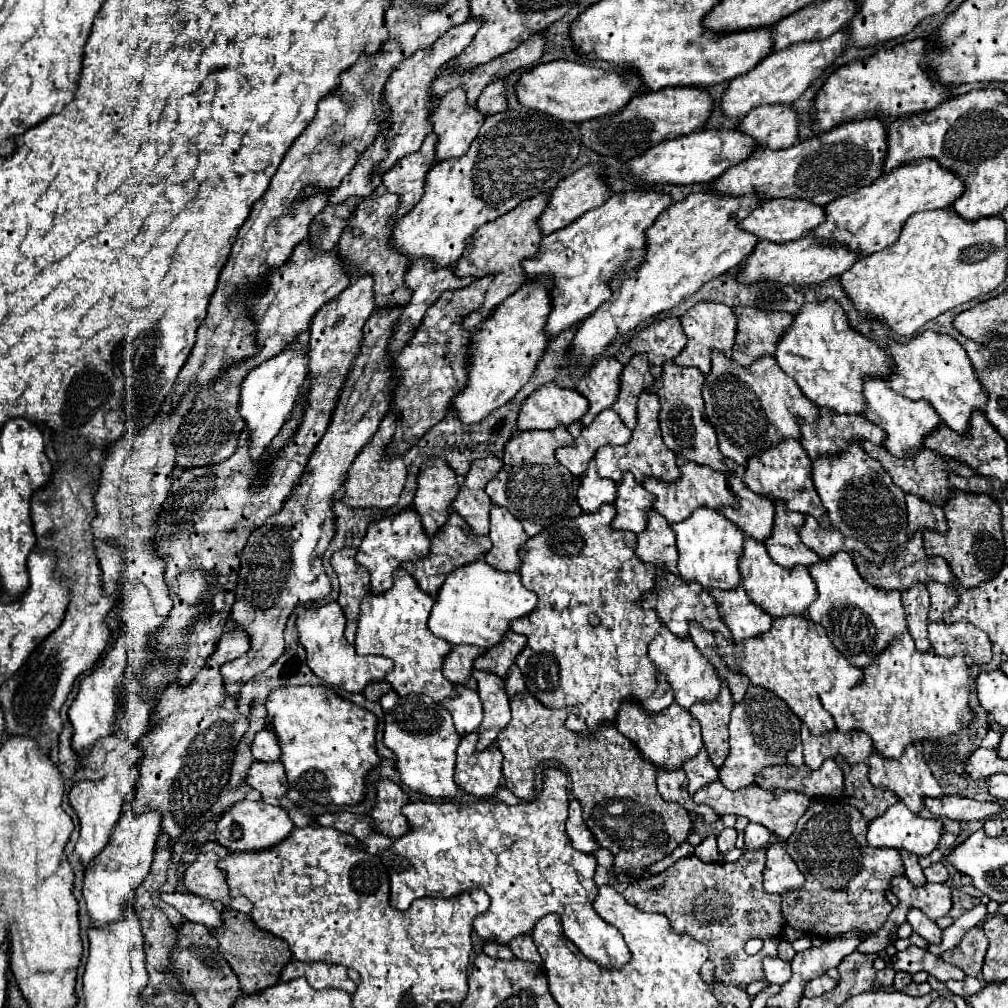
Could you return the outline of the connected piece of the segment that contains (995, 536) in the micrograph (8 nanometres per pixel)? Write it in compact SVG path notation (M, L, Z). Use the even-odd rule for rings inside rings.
M950 488L950 500L946 500L944 504L944 514L948 522L948 530L944 534L942 532L922 532L926 552L930 556L942 556L950 564L950 570L954 572L954 578L958 580L962 588L974 588L980 582L994 578L1004 562L1004 536L1002 536L1002 524L1000 524L1000 508L996 500L984 494L970 494L970 492Z

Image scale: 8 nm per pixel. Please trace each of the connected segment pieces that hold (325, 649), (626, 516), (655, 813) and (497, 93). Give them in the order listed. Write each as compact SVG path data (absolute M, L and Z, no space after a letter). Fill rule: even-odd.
M328 602L318 608L306 608L298 614L296 620L296 628L300 632L300 644L308 654L308 666L312 668L312 672L318 678L322 678L326 684L332 684L336 688L348 692L362 692L368 682L382 680L386 672L394 668L394 664L390 658L384 656L356 654L354 646L348 644L348 640L344 638L344 626L346 626L346 616L336 602Z
M626 472L622 484L618 484L618 496L614 500L616 516L612 522L614 530L630 530L640 534L646 528L646 514L652 508L654 496Z
M526 690L510 698L510 708L512 708L512 720L498 734L496 740L500 752L504 754L502 774L506 788L514 792L520 800L528 802L534 798L534 772L538 764L546 760L558 762L570 778L572 794L582 804L584 822L592 830L598 844L614 854L616 874L624 872L628 880L648 878L648 874L644 874L644 868L668 856L678 844L682 844L688 838L692 828L692 816L680 804L666 802L662 800L662 796L658 796L656 790L658 768L654 768L654 764L646 764L646 760L638 756L638 748L634 748L634 744L626 736L622 736L614 724L600 724L598 730L592 734L576 734L564 726L570 708L546 708L538 704L538 700L530 696Z
M500 78L500 80L494 80L492 84L488 84L484 88L484 92L480 94L476 108L480 112L484 112L484 114L496 114L496 112L506 110L508 108L508 100L506 100L504 84L506 84L506 78Z

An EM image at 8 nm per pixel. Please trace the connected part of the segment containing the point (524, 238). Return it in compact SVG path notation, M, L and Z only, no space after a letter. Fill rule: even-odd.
M548 194L524 200L522 204L518 204L518 208L508 212L506 216L500 216L498 220L478 228L474 240L466 246L466 252L462 254L462 260L458 260L458 264L454 266L456 276L482 278L486 274L494 274L494 280L490 282L484 306L478 312L472 312L470 316L464 318L464 326L468 330L478 328L478 324L492 312L492 308L498 302L504 302L510 294L514 294L526 282L526 272L522 272L522 260L528 260L538 252L538 244L542 240L538 218L544 212L546 204L548 204Z

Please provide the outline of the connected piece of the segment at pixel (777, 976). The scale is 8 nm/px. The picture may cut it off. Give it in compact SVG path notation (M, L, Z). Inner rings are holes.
M766 956L762 970L764 970L764 976L768 978L770 984L782 986L784 982L790 980L790 962L784 962L784 960L780 960L780 958L770 958L770 956Z

